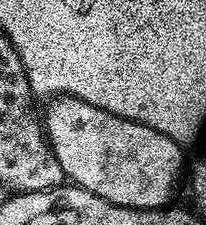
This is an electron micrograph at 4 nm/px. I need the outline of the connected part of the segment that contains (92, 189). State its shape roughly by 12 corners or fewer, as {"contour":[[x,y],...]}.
{"contour":[[79,99],[44,111],[73,186],[162,209],[183,148]]}

